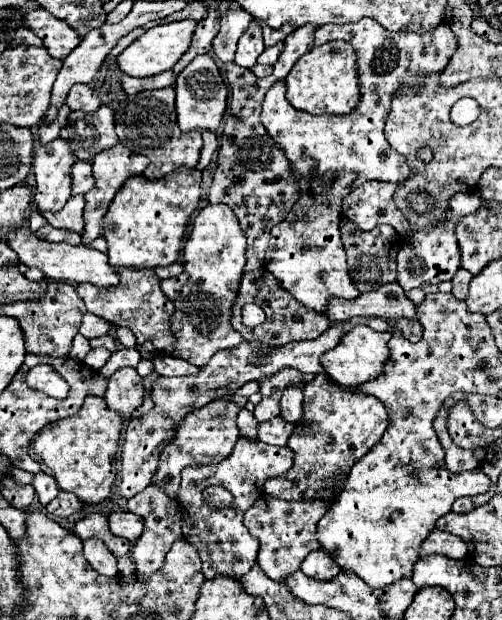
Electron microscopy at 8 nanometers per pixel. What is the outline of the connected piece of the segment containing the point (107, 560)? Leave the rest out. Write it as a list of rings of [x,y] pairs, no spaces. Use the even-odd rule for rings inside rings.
[[[99,539],[85,541],[83,543],[83,553],[85,553],[87,561],[91,563],[91,567],[95,571],[99,571],[99,575],[105,575],[105,577],[115,577],[117,575],[117,559],[105,547],[105,543],[101,543]]]

